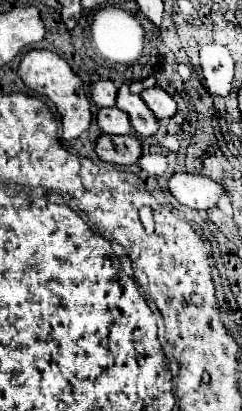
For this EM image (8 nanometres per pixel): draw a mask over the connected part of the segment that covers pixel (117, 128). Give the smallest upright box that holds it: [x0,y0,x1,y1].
[97,107,131,135]

